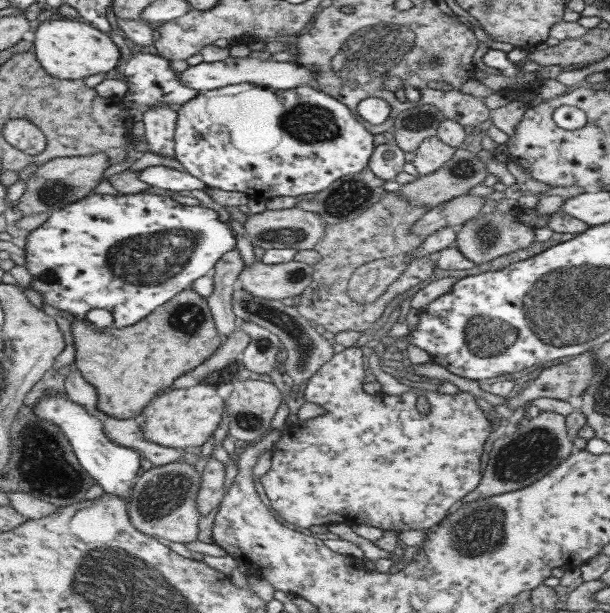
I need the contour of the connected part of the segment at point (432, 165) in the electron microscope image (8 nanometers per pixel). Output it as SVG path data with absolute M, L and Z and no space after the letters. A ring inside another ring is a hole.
M436 135L431 136L421 140L411 163L419 176L427 176L446 164L456 150L443 143Z

